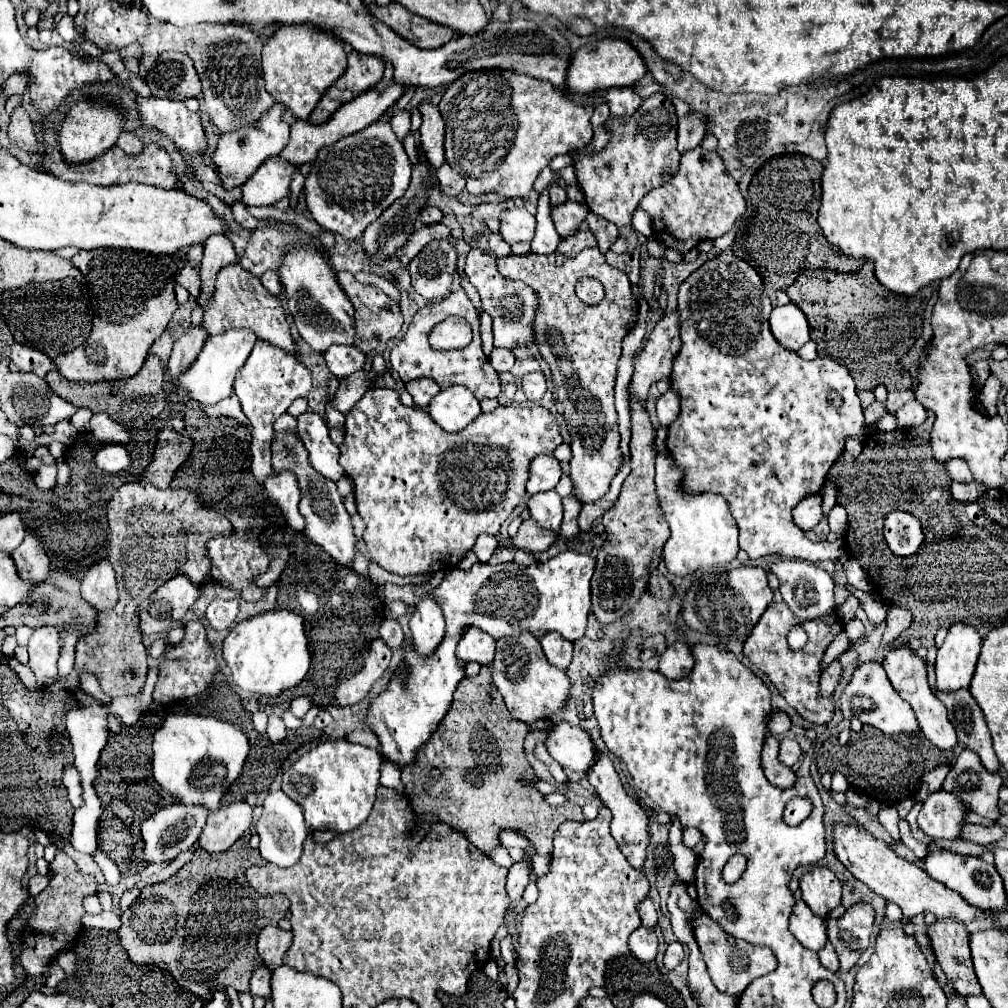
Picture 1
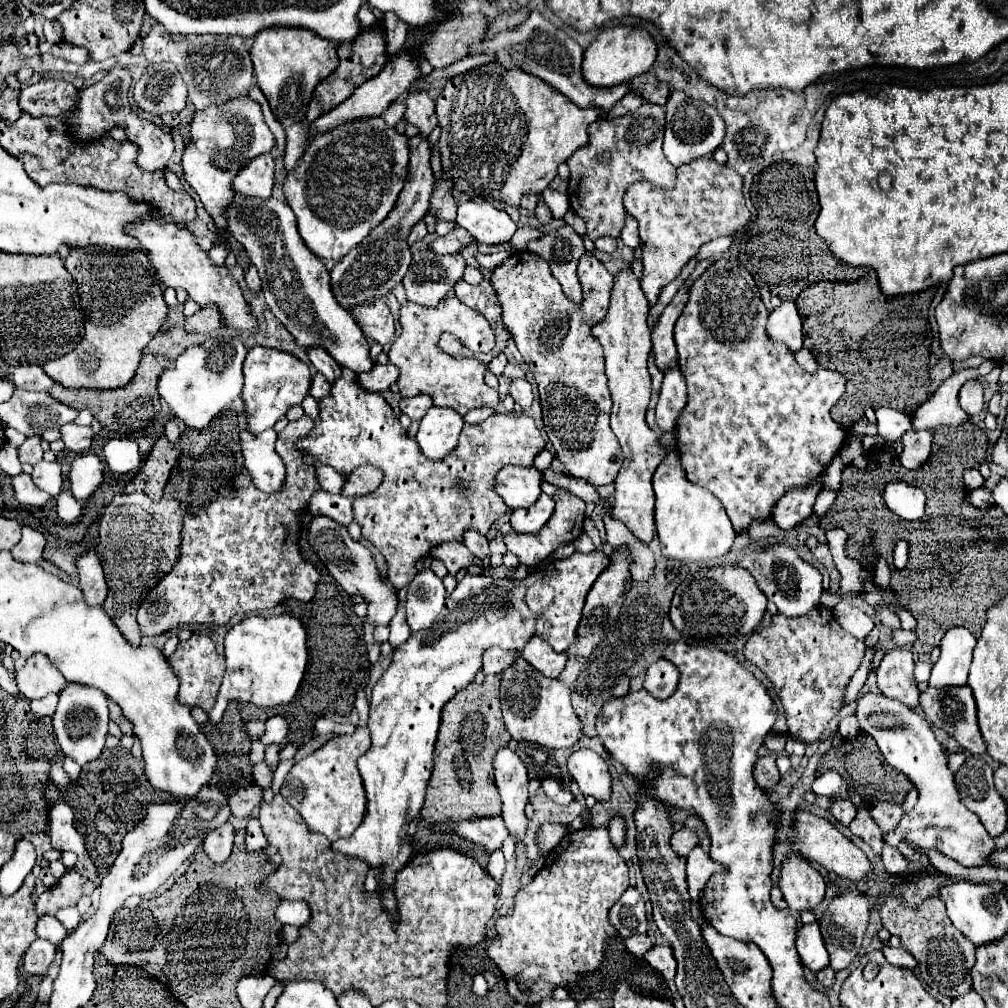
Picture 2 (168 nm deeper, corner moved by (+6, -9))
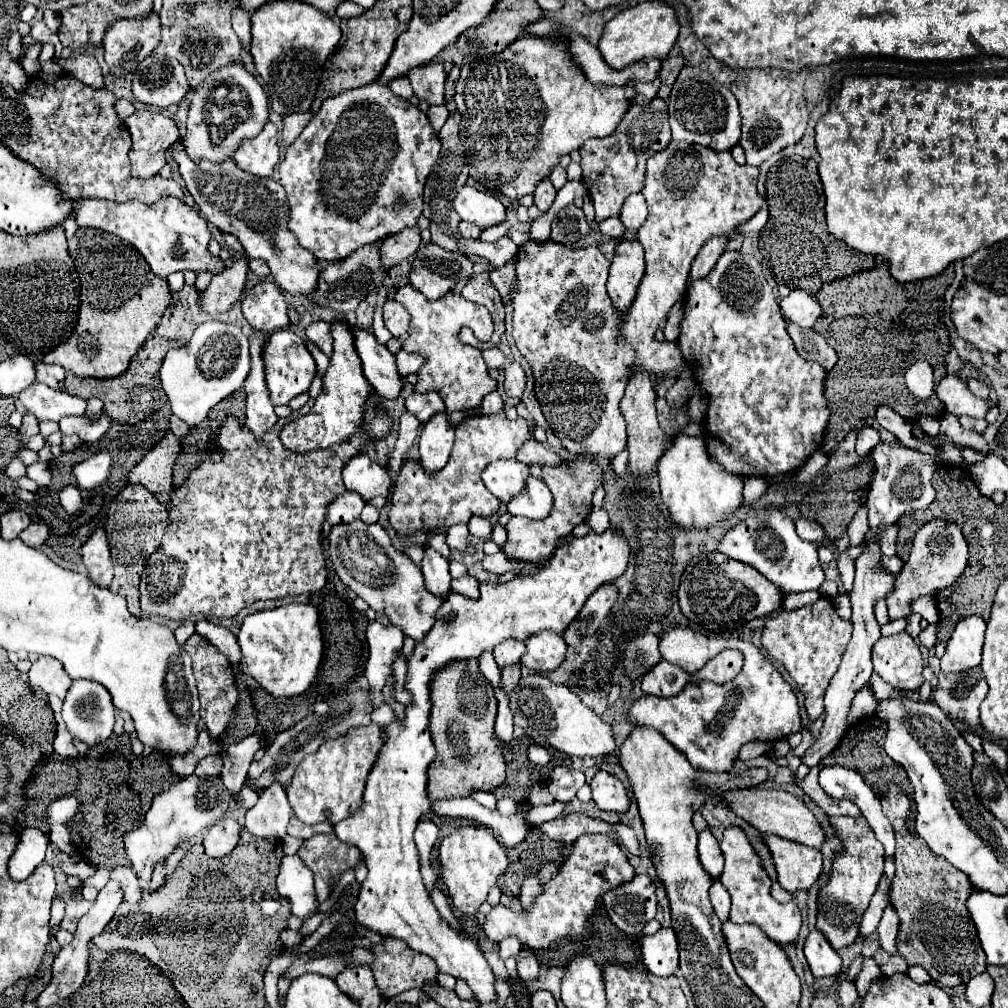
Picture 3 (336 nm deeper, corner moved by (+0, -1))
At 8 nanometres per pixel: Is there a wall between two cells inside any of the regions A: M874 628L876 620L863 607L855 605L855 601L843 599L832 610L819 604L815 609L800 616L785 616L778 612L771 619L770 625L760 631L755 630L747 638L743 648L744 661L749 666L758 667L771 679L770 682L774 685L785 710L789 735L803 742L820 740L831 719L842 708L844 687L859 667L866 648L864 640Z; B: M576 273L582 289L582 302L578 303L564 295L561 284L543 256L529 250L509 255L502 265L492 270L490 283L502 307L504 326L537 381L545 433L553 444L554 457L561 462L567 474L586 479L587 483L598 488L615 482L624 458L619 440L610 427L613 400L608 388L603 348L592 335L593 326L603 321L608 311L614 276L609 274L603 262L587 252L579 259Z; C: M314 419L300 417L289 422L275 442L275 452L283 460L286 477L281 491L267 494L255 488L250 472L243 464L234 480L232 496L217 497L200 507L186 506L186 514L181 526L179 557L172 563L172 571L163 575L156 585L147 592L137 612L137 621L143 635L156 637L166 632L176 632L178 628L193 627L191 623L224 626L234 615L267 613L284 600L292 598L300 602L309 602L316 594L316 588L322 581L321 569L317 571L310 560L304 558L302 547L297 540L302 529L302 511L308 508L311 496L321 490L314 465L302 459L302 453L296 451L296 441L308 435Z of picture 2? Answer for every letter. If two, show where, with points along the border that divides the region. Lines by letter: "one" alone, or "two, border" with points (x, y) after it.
A: two, border (832, 610), (834, 618), (842, 627), (852, 636), (863, 641)
B: one
C: one

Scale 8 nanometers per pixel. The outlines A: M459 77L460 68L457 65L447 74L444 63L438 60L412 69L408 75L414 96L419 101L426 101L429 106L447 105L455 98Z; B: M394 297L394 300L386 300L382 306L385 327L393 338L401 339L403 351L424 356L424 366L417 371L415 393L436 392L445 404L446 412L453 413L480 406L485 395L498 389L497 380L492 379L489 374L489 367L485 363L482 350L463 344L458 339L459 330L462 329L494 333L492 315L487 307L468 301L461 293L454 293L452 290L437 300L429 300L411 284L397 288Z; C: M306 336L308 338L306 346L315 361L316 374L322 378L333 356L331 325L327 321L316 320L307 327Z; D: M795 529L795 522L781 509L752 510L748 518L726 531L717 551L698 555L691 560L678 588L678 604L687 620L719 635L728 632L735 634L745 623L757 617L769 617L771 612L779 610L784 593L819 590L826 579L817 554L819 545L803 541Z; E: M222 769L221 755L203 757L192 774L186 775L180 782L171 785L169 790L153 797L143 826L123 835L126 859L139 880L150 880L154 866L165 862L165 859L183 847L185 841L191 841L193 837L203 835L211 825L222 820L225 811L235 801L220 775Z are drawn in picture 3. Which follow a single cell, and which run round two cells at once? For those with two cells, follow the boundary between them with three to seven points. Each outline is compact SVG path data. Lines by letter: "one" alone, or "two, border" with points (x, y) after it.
A: two, border (448, 74), (443, 84), (444, 103)
B: two, border (393, 300), (400, 302), (410, 317), (407, 333), (401, 339)
C: two, border (308, 341), (310, 340), (330, 357)
D: two, border (718, 551), (730, 558), (749, 564), (784, 592)
E: two, border (194, 773), (198, 775), (219, 774)

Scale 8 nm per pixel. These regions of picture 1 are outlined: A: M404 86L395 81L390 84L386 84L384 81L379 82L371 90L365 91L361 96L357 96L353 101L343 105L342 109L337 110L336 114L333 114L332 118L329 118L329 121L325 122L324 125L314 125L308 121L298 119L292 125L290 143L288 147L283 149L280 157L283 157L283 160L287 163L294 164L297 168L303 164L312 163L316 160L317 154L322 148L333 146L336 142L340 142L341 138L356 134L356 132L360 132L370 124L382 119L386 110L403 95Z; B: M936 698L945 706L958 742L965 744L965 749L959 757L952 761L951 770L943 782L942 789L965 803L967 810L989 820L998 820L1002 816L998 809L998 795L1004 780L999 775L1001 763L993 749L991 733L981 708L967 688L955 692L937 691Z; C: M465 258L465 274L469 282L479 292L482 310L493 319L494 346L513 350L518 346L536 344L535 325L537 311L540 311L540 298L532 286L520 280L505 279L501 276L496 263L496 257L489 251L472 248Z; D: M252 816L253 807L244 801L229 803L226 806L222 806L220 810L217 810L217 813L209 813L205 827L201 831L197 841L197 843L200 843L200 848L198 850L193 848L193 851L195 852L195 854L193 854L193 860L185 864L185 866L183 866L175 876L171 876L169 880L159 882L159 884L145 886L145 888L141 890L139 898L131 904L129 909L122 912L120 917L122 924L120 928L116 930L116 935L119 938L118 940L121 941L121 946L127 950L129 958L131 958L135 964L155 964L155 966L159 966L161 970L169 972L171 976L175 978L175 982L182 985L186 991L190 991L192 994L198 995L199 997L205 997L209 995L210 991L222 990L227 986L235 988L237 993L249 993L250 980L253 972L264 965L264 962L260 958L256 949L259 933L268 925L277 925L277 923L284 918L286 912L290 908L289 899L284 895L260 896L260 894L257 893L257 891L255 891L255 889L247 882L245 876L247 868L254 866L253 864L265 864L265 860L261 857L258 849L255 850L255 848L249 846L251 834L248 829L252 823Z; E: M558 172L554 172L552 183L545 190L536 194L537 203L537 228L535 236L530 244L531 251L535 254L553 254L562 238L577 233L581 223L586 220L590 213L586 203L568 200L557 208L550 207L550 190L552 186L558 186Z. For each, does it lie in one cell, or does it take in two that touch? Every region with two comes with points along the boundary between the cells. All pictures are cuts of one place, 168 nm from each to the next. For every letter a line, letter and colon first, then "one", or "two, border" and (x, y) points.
A: one
B: two, border (965, 749), (970, 749), (989, 772), (998, 774)
C: one
D: two, border (247, 831), (223, 851), (210, 852), (202, 847), (200, 848)
E: two, border (551, 208), (549, 210), (550, 218), (556, 231), (562, 237)

